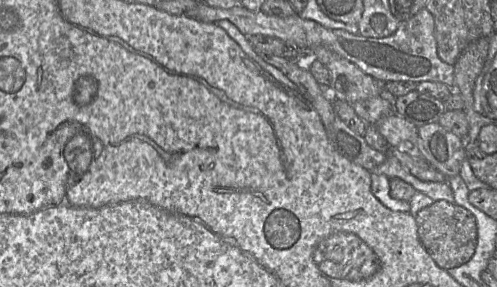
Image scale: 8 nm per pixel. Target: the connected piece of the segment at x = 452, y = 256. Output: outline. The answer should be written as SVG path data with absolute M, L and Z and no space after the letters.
M436 200L415 215L418 236L436 264L445 270L468 262L477 246L477 224L466 208L446 200Z

